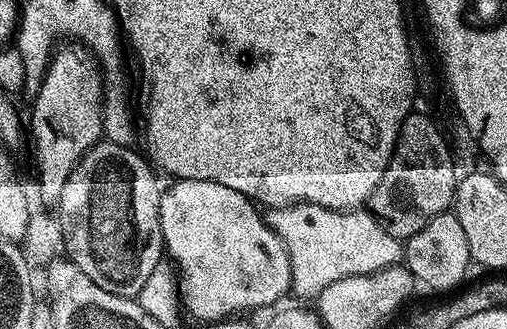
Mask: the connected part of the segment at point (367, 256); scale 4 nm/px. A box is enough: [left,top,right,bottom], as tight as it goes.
[267,202,403,299]

